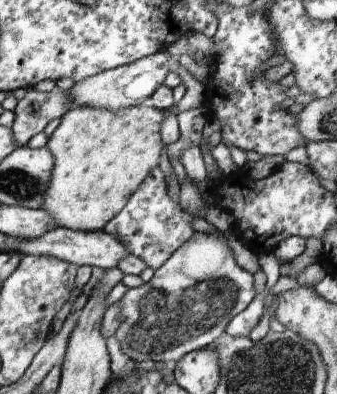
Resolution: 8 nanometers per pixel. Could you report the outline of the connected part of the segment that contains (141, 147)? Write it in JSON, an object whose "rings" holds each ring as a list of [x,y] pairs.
{"rings":[[[171,57],[169,70],[179,75],[186,89],[182,99],[169,109],[155,109],[145,103],[115,110],[79,105],[69,108],[60,118],[46,143],[56,159],[56,169],[42,208],[55,217],[57,228],[101,231],[126,208],[140,185],[155,170],[155,165],[159,165],[163,149],[159,125],[165,117],[202,106],[207,95],[206,85],[181,66],[176,57]]]}

